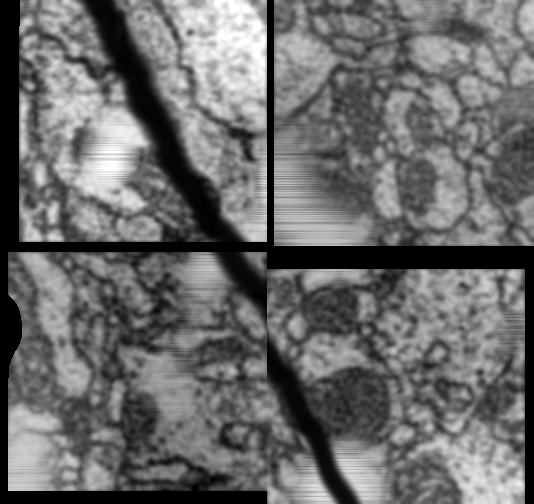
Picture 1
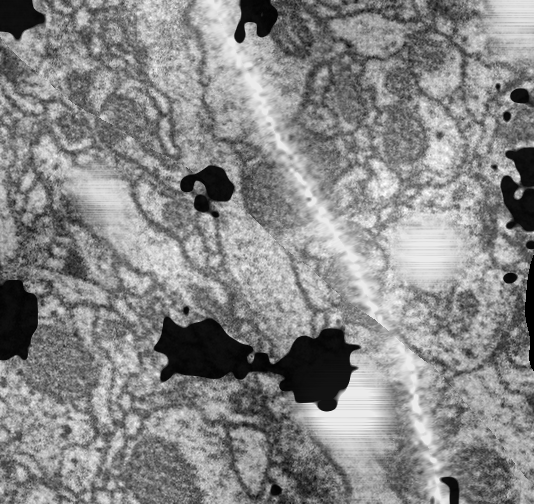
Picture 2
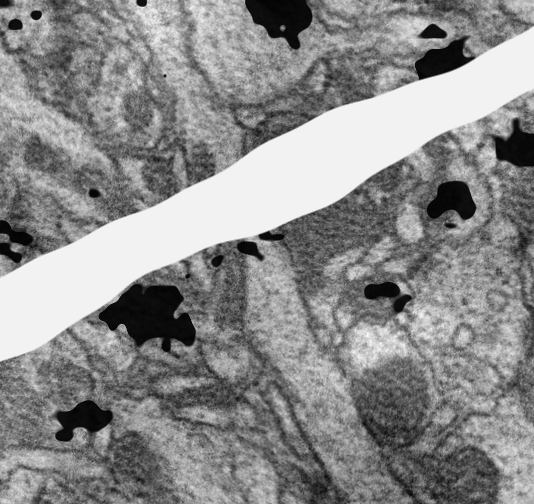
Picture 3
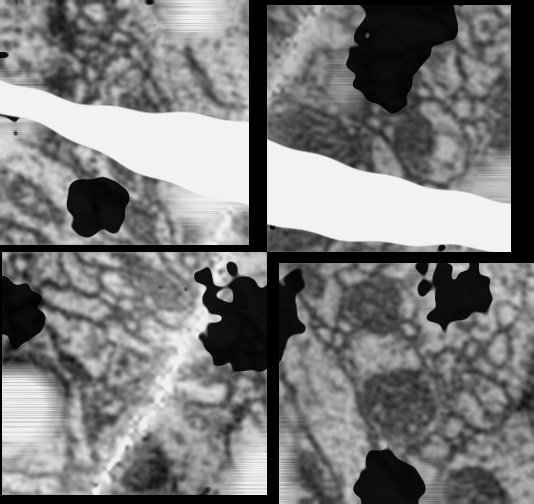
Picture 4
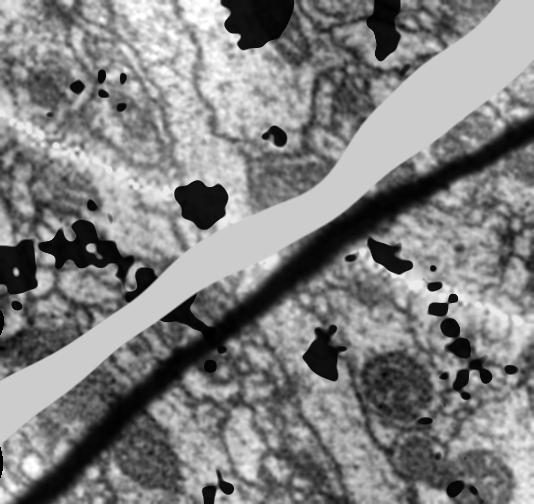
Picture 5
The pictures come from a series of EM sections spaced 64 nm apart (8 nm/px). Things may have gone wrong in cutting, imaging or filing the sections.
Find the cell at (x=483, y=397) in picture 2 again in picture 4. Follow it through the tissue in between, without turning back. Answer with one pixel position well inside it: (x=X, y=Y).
(x=500, y=489)

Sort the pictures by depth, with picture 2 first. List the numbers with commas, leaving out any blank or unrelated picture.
2, 5, 4, 3, 1

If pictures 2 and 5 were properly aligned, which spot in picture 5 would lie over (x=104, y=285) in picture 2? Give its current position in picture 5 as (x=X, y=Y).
(x=102, y=276)

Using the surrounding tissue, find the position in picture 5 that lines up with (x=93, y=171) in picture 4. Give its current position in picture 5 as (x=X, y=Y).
(x=106, y=141)

